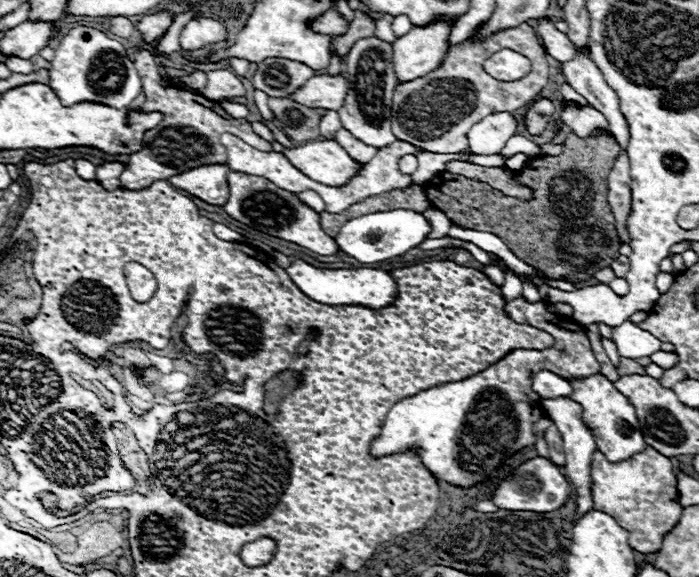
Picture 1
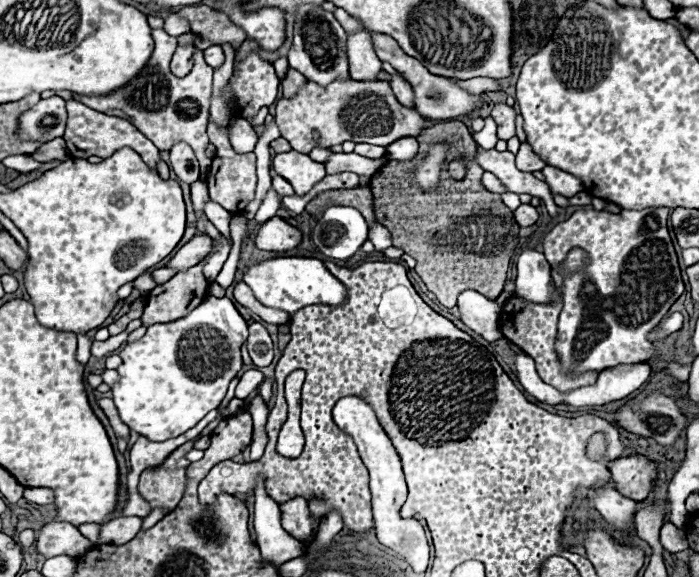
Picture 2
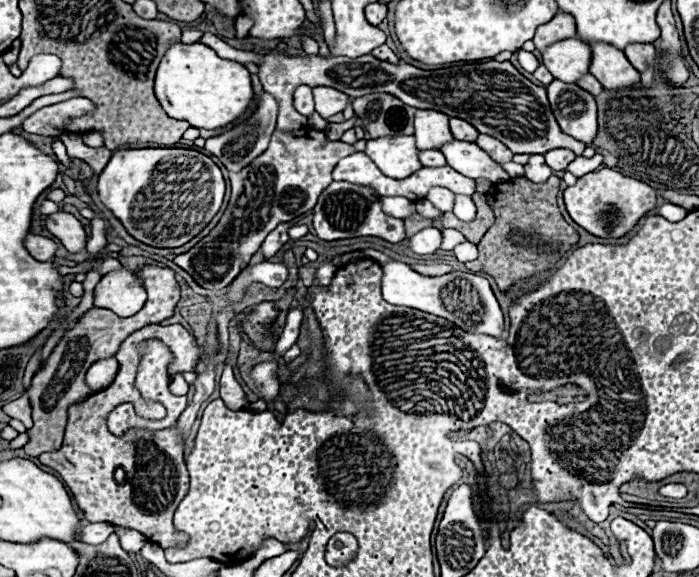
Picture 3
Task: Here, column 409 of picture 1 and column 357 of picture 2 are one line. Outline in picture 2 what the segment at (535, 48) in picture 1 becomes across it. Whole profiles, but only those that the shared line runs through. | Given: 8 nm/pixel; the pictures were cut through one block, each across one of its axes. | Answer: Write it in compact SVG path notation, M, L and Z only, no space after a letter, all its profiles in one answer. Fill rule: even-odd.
M336 80L328 86L318 86L314 82L308 82L304 88L298 90L294 98L290 100L282 98L276 102L274 118L282 138L286 138L290 146L302 154L308 154L314 146L330 148L346 140L388 146L398 138L418 136L422 130L426 130L426 120L416 110L406 110L404 106L400 106L386 80L374 80L374 82ZM312 130L320 132L318 140L312 138Z

